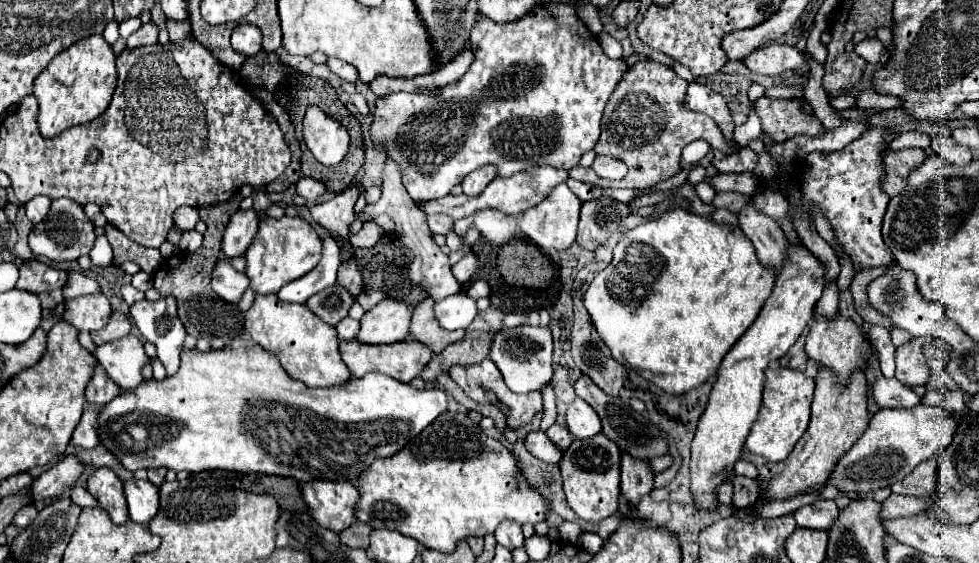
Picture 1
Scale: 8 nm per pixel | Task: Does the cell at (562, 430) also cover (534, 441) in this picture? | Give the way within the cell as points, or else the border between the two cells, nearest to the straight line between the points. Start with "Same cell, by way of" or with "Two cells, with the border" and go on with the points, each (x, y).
Two cells, with the border (546, 432), (547, 436), (549, 437), (549, 440), (552, 441), (552, 443), (558, 449), (560, 449), (560, 451), (563, 452)

